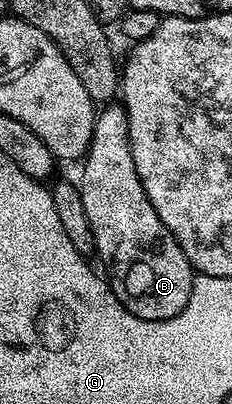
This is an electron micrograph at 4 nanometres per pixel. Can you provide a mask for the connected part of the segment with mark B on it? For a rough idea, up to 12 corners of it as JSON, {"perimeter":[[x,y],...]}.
{"perimeter":[[123,104],[78,176],[94,253],[134,315],[178,315],[194,270],[134,167]]}

